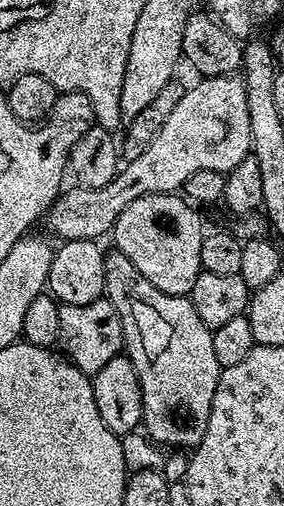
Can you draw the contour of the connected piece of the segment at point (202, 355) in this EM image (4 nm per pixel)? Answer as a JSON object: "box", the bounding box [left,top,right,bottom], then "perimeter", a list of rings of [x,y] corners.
{"box":[104,250,222,450],"perimeter":[[[110,250],[106,252],[104,282],[106,283],[105,299],[110,300],[116,310],[116,314],[120,314],[125,355],[129,356],[132,366],[140,378],[140,386],[142,387],[142,424],[144,425],[146,436],[158,446],[167,444],[170,450],[193,450],[197,448],[204,438],[204,430],[208,430],[208,414],[212,406],[212,394],[216,394],[216,382],[218,381],[218,375],[222,372],[222,367],[216,362],[216,350],[212,347],[213,332],[210,331],[208,326],[204,326],[204,322],[200,322],[200,314],[196,314],[189,295],[173,296],[172,294],[164,294],[164,290],[156,290],[156,286],[152,286],[152,282],[148,282],[148,278],[144,278],[144,274],[140,274],[140,270],[136,270],[136,266],[132,266],[132,262],[128,262],[128,258],[124,258],[124,254],[120,251]]]}

